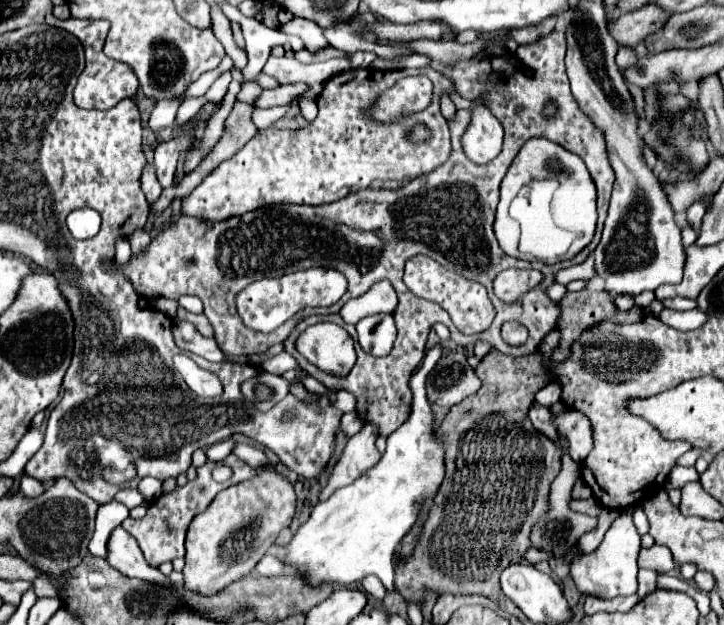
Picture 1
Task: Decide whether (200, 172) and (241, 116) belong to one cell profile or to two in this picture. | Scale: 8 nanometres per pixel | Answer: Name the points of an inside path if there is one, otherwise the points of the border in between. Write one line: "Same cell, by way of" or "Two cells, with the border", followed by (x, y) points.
Same cell, by way of (226, 146)

